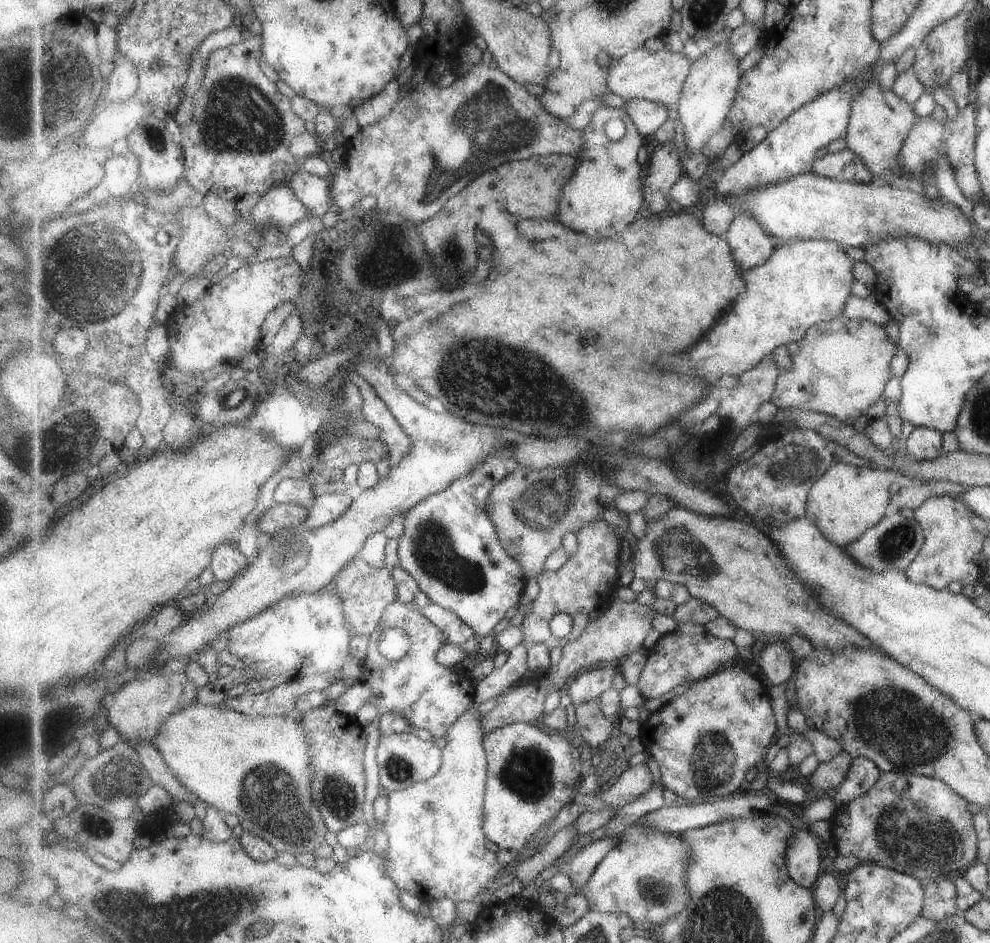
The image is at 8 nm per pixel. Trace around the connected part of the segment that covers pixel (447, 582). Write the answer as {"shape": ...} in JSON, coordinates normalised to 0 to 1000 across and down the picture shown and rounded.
{"shape":[[[513,480],[496,484],[492,490],[482,491],[482,496],[478,496],[472,505],[462,507],[447,522],[441,522],[420,534],[406,554],[408,564],[402,572],[403,599],[419,613],[424,626],[435,639],[460,649],[480,669],[482,677],[496,672],[498,666],[510,655],[510,651],[518,643],[522,644],[531,619],[528,600],[514,590],[508,577],[504,575],[502,560],[492,543],[494,524],[500,520],[502,513],[506,513],[506,509],[524,495],[524,488]]]}

